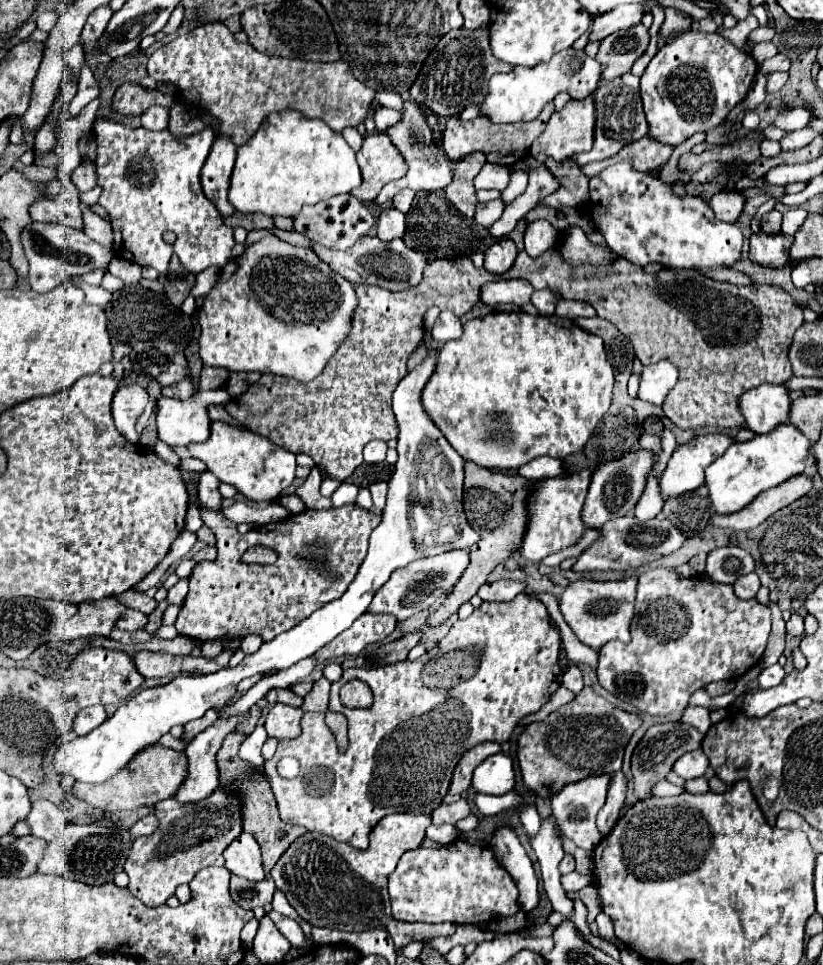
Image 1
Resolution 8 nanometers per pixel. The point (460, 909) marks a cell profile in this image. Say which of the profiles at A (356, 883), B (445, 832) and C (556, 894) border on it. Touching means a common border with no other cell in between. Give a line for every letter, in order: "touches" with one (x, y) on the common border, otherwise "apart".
A: touches (389, 898)
B: touches (450, 842)
C: apart

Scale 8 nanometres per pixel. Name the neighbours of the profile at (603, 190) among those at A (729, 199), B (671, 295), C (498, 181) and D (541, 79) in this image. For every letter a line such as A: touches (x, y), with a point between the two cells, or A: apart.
A: touches (717, 217)
B: touches (628, 260)
C: apart
D: apart

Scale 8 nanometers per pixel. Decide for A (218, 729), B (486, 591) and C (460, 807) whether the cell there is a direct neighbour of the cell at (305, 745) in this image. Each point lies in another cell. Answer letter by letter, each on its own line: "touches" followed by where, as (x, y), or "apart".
A: apart
B: touches (504, 601)
C: touches (436, 808)

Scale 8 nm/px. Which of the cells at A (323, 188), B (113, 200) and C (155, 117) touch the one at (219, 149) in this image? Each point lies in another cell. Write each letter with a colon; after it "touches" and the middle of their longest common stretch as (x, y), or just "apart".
A: touches (229, 181)
B: touches (201, 185)
C: apart

